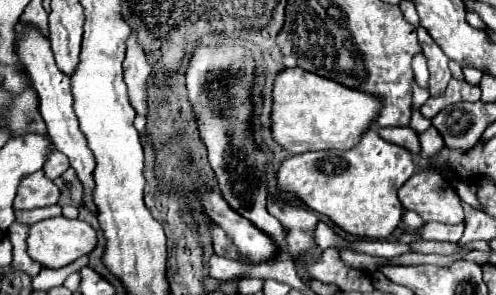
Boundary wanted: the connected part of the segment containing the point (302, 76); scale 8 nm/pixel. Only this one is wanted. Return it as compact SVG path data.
M301 67L285 69L273 81L273 107L271 107L271 137L287 151L299 155L321 149L351 149L359 143L363 131L375 121L381 109L381 99L347 89L331 79L309 73Z

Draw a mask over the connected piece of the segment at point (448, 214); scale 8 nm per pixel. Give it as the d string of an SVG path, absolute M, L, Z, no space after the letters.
M415 173L405 185L398 191L398 198L405 209L415 211L425 223L437 221L449 225L456 225L463 221L463 209L461 199L455 195L455 189L449 185L449 181L437 173Z

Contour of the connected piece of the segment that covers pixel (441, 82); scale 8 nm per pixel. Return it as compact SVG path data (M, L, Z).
M417 27L419 35L419 45L423 47L423 55L427 57L429 65L429 95L441 95L451 81L451 71L449 71L449 59L445 53L437 47L437 43L431 39L431 35L425 31L425 27Z

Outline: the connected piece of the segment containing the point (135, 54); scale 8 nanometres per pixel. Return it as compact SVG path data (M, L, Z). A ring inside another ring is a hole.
M131 33L127 41L127 57L123 63L125 69L125 85L129 91L129 103L137 111L137 115L147 115L147 81L151 75L151 67L145 59L145 53L135 41L135 35Z

